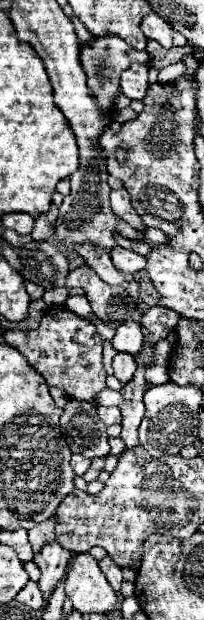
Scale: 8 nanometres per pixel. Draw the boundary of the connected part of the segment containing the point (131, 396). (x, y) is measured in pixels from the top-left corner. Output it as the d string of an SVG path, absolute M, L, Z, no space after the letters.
M137 364L135 376L123 386L123 406L119 406L119 410L123 414L123 420L121 420L121 426L123 426L121 438L125 440L127 448L139 446L137 428L139 428L139 424L143 420L143 414L145 414L143 394L151 386L147 382L147 378L145 378L145 368L147 368L145 364Z

